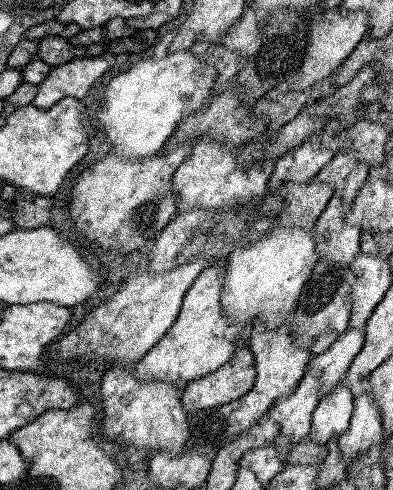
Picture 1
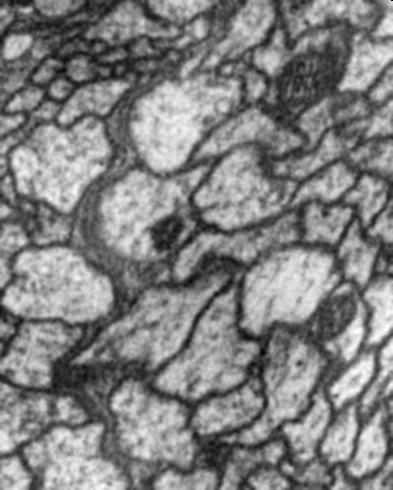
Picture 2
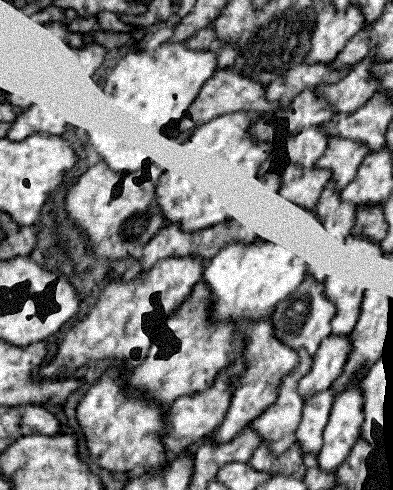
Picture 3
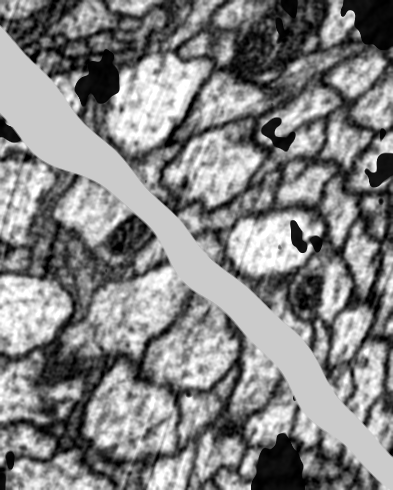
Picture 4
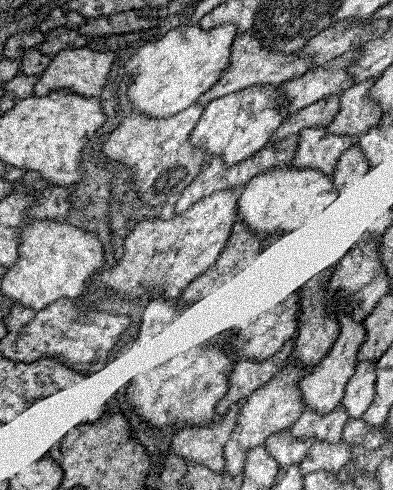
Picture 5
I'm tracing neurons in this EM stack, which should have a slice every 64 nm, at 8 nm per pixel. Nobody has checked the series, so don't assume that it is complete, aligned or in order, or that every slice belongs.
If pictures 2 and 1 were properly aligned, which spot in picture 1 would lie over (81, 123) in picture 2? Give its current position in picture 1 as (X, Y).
(60, 105)

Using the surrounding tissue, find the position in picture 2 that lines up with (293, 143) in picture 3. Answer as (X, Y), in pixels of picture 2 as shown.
(326, 171)

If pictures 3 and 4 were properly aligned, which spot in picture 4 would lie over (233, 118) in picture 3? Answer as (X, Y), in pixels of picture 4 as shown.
(220, 135)

